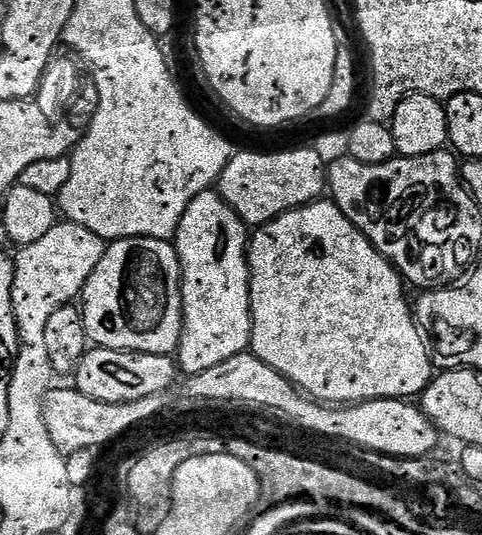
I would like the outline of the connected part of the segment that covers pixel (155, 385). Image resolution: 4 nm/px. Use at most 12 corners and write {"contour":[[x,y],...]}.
{"contour":[[91,349],[72,375],[84,396],[130,402],[170,390],[169,354]]}

